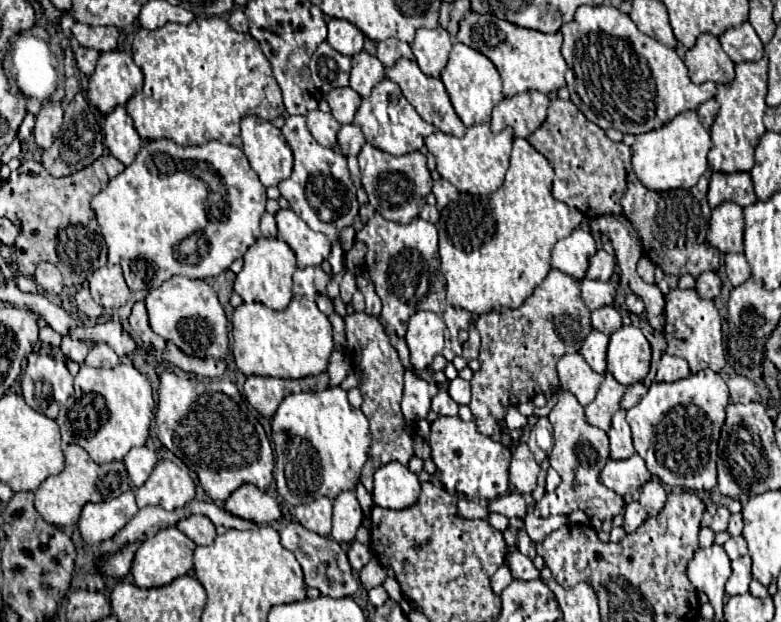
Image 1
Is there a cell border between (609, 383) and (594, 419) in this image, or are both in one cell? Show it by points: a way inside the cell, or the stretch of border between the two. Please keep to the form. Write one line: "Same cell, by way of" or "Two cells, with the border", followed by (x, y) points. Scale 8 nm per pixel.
Same cell, by way of (596, 419)

